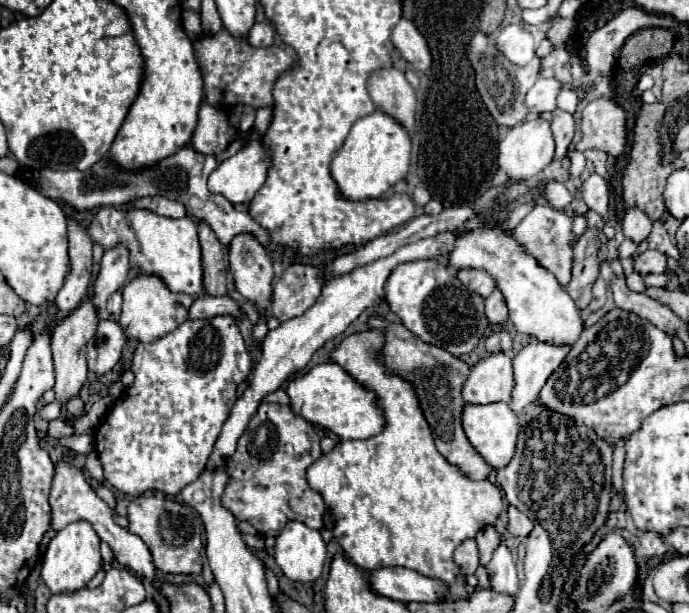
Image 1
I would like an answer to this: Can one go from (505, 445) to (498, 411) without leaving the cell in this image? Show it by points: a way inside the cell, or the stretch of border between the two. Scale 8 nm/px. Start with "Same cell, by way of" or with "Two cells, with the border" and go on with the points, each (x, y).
Same cell, by way of (502, 427)

